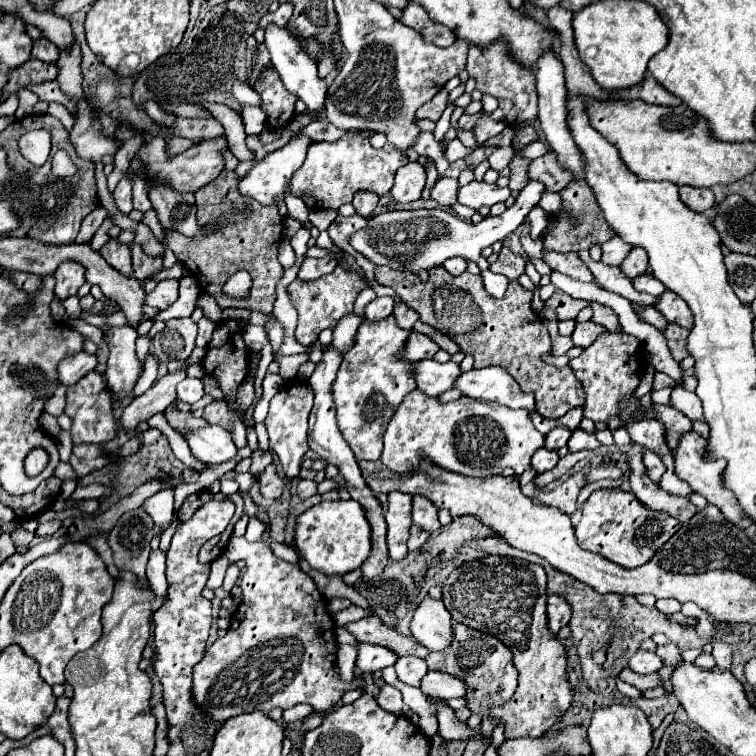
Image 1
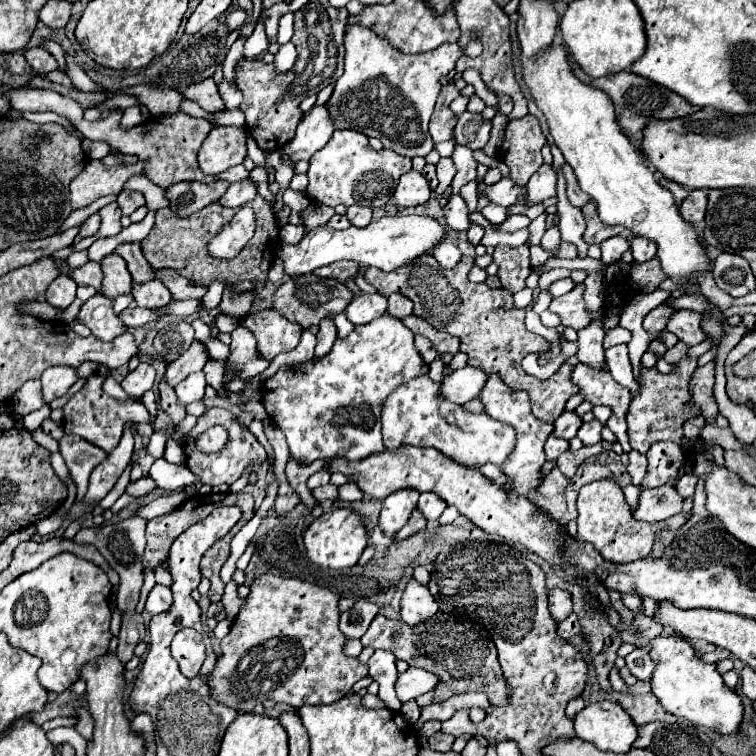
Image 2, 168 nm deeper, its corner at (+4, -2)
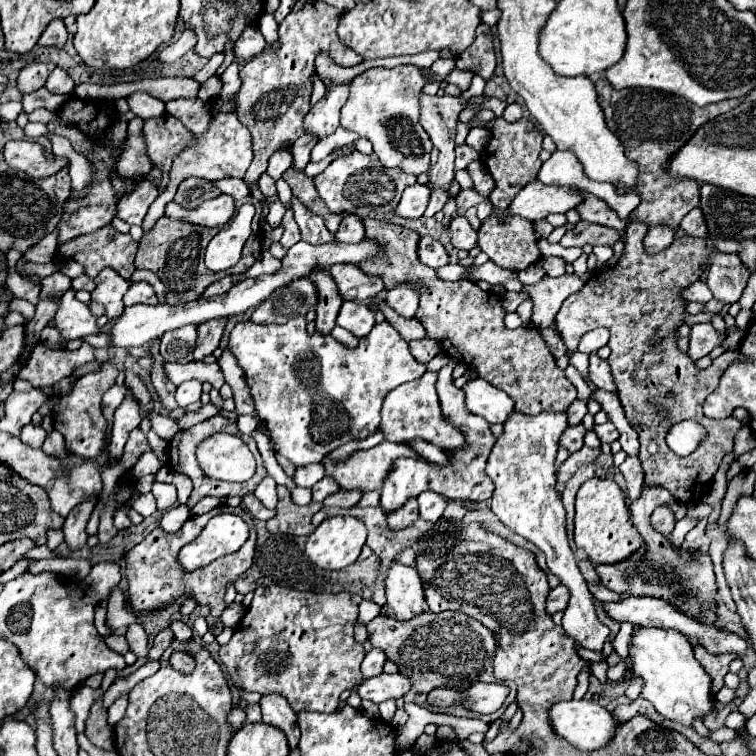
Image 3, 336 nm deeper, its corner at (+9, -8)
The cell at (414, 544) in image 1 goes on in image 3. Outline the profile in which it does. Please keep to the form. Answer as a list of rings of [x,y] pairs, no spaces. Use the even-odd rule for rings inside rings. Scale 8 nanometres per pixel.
[[[410,498],[404,506],[400,506],[398,510],[392,510],[386,514],[390,526],[394,526],[394,530],[402,530],[406,526],[412,526],[412,522],[418,518],[418,502],[416,498]]]

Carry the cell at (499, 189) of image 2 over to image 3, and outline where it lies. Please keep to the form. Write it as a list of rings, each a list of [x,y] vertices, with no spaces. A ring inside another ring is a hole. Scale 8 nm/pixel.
[[[536,180],[518,192],[510,204],[510,212],[530,220],[544,220],[548,214],[566,214],[582,202],[584,198],[578,190],[570,190],[568,186],[546,186]]]

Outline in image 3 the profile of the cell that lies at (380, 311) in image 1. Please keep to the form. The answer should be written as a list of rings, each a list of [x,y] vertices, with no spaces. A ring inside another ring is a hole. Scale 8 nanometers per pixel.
[[[346,300],[340,308],[336,324],[352,332],[356,338],[364,338],[374,326],[374,312],[366,304]]]

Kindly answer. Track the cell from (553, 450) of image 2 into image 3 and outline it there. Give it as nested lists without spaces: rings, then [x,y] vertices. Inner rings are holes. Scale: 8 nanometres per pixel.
[[[582,424],[570,426],[560,438],[560,446],[568,448],[570,452],[578,452],[584,446],[584,436],[586,436],[586,428]]]

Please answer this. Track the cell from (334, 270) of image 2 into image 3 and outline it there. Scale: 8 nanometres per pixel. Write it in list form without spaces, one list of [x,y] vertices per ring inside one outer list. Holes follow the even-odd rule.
[[[338,264],[330,268],[332,278],[338,284],[338,290],[344,300],[364,302],[374,298],[384,290],[384,280],[378,276],[364,274],[356,264]]]

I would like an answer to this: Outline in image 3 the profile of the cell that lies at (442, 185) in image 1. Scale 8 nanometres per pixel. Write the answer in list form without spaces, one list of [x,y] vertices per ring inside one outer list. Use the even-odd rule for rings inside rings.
[[[454,216],[450,222],[450,240],[458,250],[476,248],[476,230],[468,224],[466,218]]]

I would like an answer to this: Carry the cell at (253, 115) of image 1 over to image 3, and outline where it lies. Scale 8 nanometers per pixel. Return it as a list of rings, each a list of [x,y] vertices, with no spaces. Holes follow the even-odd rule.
[[[212,76],[212,78],[210,78],[210,80],[206,80],[204,84],[200,84],[198,98],[200,98],[202,102],[210,104],[210,102],[214,102],[214,100],[218,98],[220,90],[222,90],[222,80],[220,80],[220,76]]]

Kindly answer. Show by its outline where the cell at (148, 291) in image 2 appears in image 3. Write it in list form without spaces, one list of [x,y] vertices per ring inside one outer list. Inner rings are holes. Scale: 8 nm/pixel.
[[[132,282],[126,296],[124,296],[124,304],[126,306],[134,306],[134,304],[158,304],[156,292],[148,282]]]

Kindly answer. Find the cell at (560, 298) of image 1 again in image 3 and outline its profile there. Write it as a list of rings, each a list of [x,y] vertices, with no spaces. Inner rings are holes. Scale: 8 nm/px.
[[[630,222],[628,224],[626,250],[624,250],[622,258],[618,260],[618,264],[612,270],[602,270],[602,272],[594,274],[584,284],[584,288],[580,292],[568,296],[562,302],[562,308],[556,316],[556,324],[558,324],[558,334],[562,336],[566,348],[572,352],[577,351],[581,337],[590,330],[600,328],[600,326],[610,330],[608,346],[612,348],[612,354],[608,358],[608,364],[612,366],[612,374],[614,374],[614,380],[618,386],[618,396],[620,396],[621,405],[624,406],[626,418],[628,418],[630,426],[640,436],[638,458],[640,458],[642,468],[644,468],[646,486],[666,488],[678,502],[690,504],[690,502],[698,502],[702,498],[704,490],[708,488],[706,484],[716,474],[722,458],[732,452],[734,436],[742,426],[740,420],[736,420],[736,418],[726,418],[726,420],[706,418],[702,412],[702,404],[704,404],[706,396],[718,388],[718,380],[724,374],[724,370],[734,362],[742,362],[744,354],[740,354],[738,348],[728,350],[724,356],[716,358],[708,370],[698,370],[696,364],[690,360],[690,356],[678,350],[676,332],[684,324],[684,316],[686,316],[686,300],[682,298],[682,290],[692,286],[696,280],[700,280],[704,264],[714,254],[714,248],[708,246],[706,240],[702,240],[702,238],[680,236],[666,250],[662,250],[658,254],[646,254],[644,246],[642,246],[646,232],[648,232],[648,226],[644,222]],[[682,420],[696,420],[696,422],[704,424],[708,430],[706,442],[696,452],[692,452],[688,458],[680,458],[666,444],[668,430],[676,422],[682,422]]]

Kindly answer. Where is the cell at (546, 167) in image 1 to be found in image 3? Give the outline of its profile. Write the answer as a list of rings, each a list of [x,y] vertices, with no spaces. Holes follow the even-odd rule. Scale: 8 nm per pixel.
[[[580,192],[580,194],[586,194],[586,202],[582,202],[582,206],[578,206],[582,220],[602,224],[602,226],[608,226],[608,228],[614,228],[614,230],[626,230],[630,218],[620,220],[618,214],[604,200],[600,200],[600,198],[596,198],[588,192]]]

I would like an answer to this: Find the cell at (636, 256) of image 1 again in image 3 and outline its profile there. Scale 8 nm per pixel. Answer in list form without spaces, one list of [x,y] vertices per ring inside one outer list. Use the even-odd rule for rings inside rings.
[[[652,226],[644,238],[644,248],[650,254],[660,252],[674,242],[674,236],[676,236],[676,228],[672,226]]]

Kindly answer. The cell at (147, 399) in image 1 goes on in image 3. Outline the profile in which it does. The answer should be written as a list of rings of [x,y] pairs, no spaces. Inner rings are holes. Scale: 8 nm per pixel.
[[[214,318],[214,320],[202,322],[198,326],[198,346],[194,348],[196,360],[202,360],[204,356],[212,354],[218,348],[226,322],[228,322],[228,318]]]

